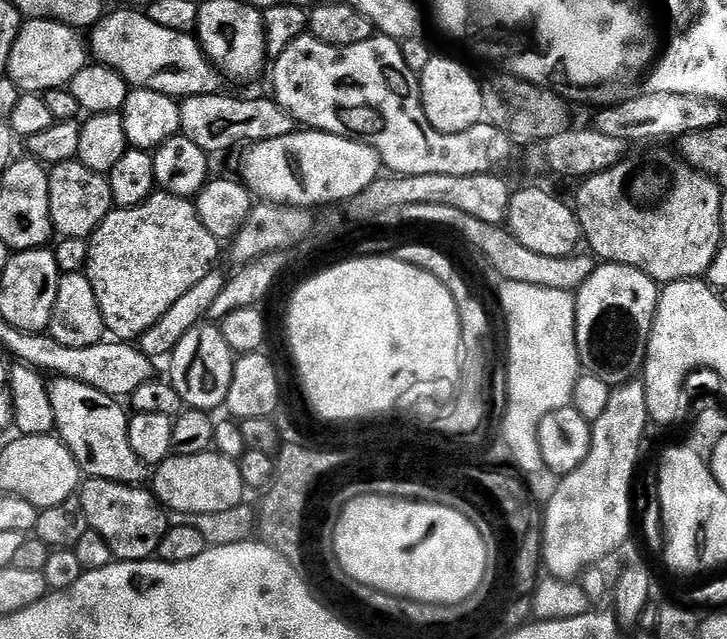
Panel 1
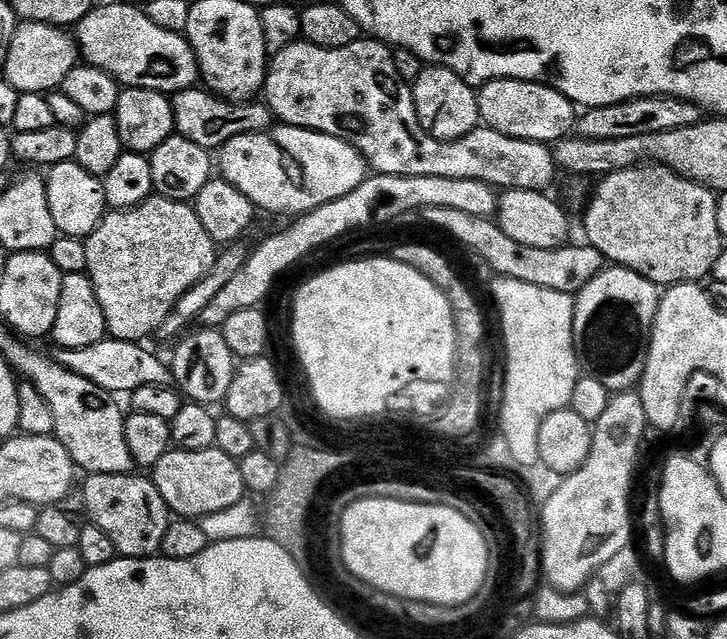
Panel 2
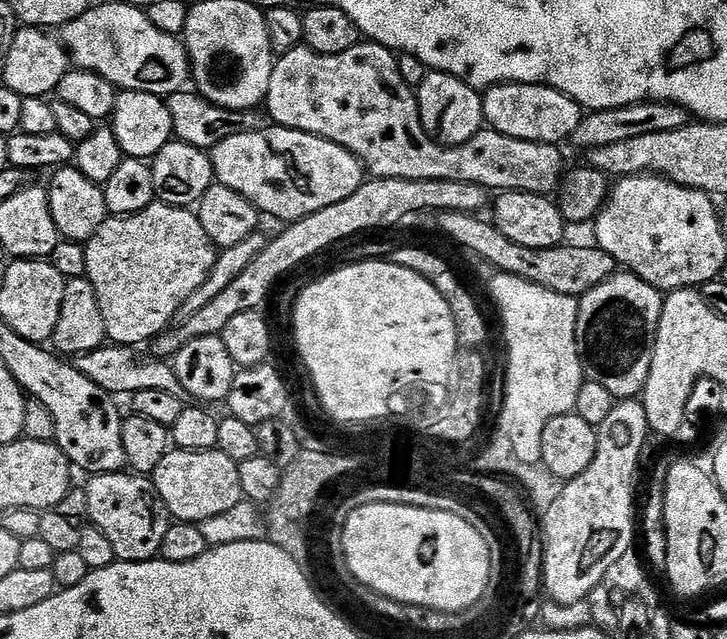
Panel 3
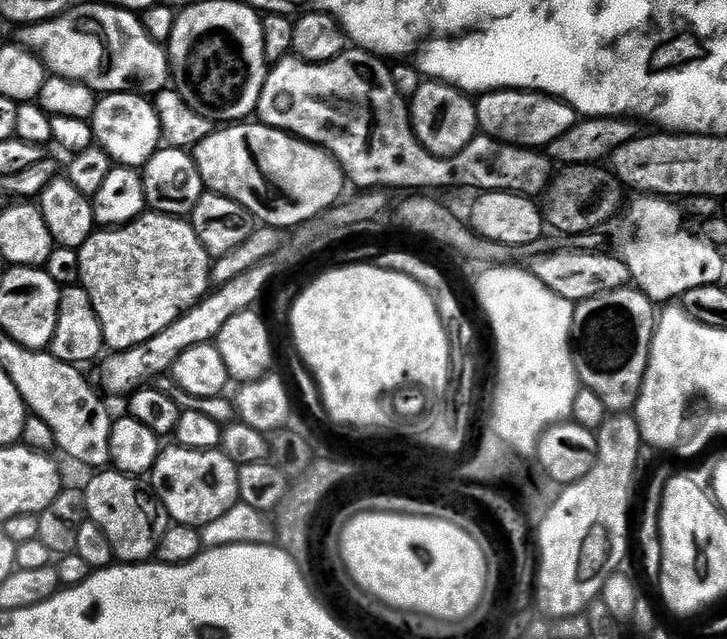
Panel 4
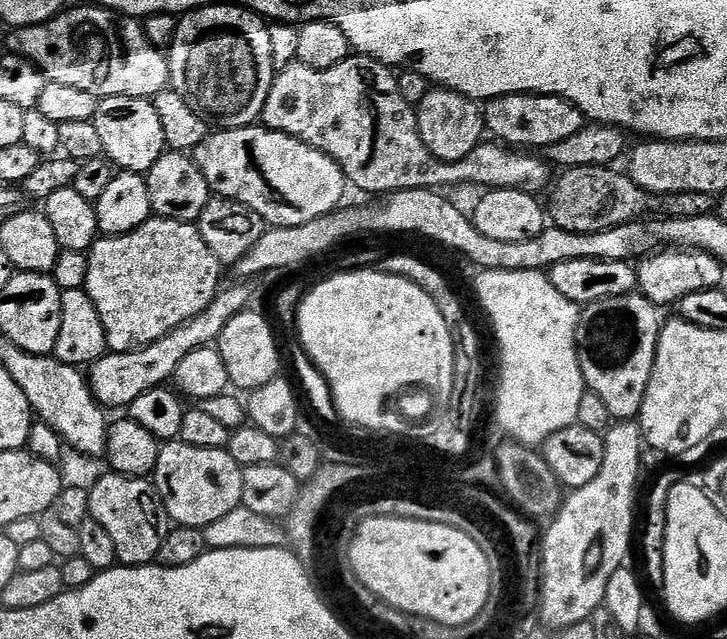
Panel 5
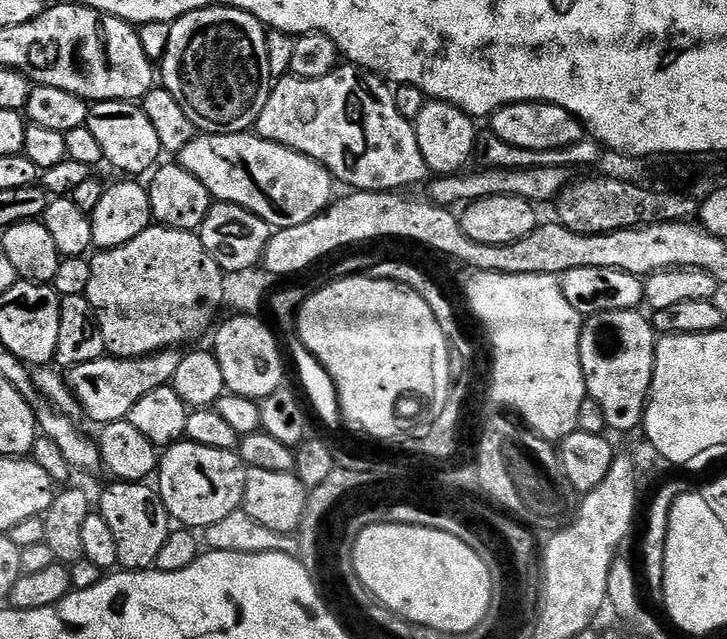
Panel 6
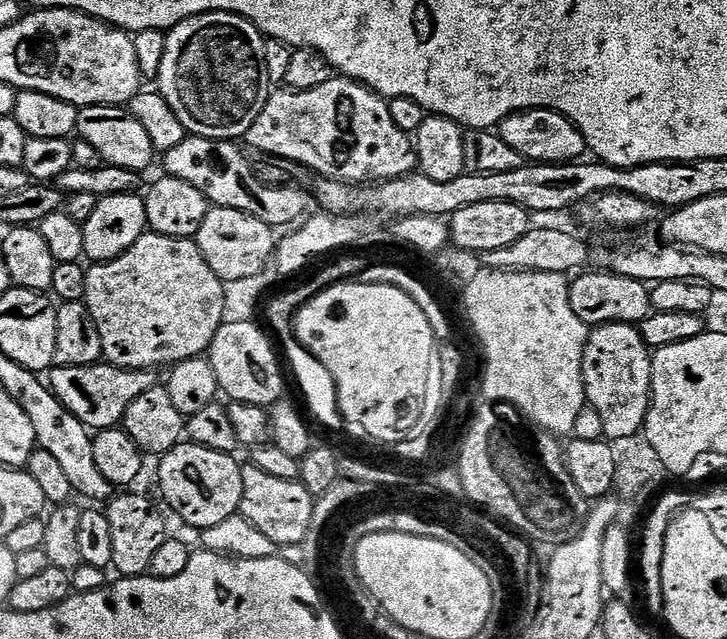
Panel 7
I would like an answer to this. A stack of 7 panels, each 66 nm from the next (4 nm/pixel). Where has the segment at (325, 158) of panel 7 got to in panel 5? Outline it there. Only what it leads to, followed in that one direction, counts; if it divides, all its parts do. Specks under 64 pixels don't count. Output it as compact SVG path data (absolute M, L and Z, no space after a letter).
M350 54L345 60L338 62L338 66L330 66L330 70L314 70L305 64L293 62L275 73L264 103L263 127L273 128L276 132L292 136L303 144L324 152L344 172L345 181L364 192L387 194L407 188L448 190L444 188L452 188L455 184L481 184L481 189L484 190L507 188L517 193L540 194L544 187L547 189L553 183L554 168L547 160L496 142L482 142L477 148L470 150L466 158L454 162L432 156L420 137L413 105L402 98L396 77L397 73L389 65L379 64L369 56L359 54Z

